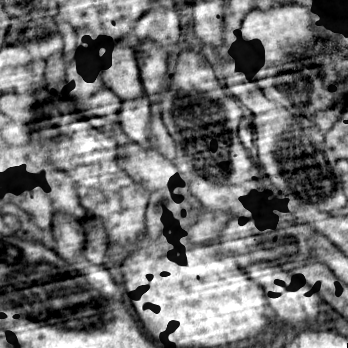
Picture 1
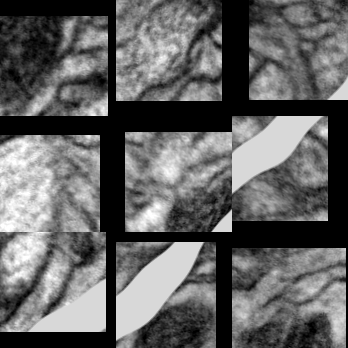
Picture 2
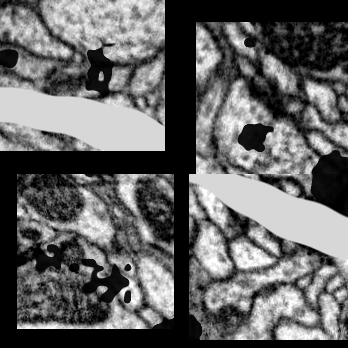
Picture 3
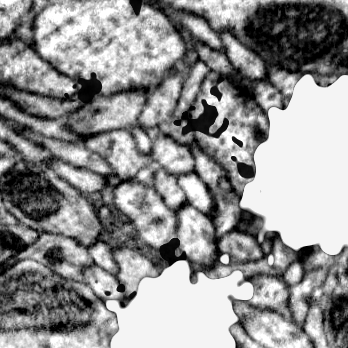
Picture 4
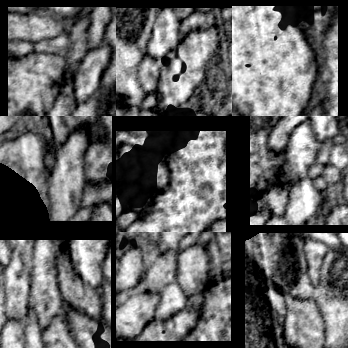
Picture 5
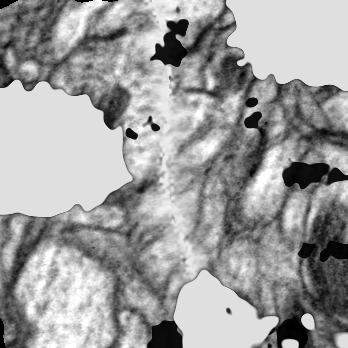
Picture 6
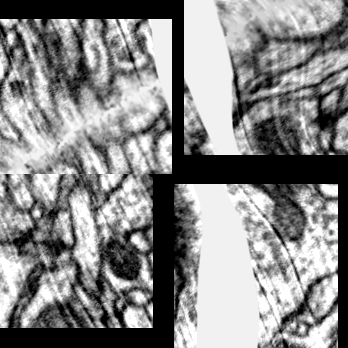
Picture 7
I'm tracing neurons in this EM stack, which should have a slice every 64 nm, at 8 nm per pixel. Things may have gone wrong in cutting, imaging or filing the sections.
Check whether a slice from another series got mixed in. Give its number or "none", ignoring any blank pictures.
none

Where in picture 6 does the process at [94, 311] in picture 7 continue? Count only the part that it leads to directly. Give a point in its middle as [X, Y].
[309, 109]

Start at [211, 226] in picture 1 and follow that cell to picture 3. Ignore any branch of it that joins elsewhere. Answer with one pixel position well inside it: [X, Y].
[148, 76]

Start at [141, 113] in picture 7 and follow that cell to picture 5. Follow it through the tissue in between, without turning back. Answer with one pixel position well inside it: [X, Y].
[60, 347]

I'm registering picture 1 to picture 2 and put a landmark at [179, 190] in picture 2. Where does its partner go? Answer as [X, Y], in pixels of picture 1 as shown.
[184, 170]

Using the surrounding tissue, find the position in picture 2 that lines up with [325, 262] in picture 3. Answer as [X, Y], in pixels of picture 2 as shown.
[279, 12]

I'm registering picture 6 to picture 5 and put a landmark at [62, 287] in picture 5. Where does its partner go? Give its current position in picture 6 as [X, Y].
[159, 309]

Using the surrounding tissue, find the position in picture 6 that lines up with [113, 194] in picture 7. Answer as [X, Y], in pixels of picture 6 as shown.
[206, 134]

